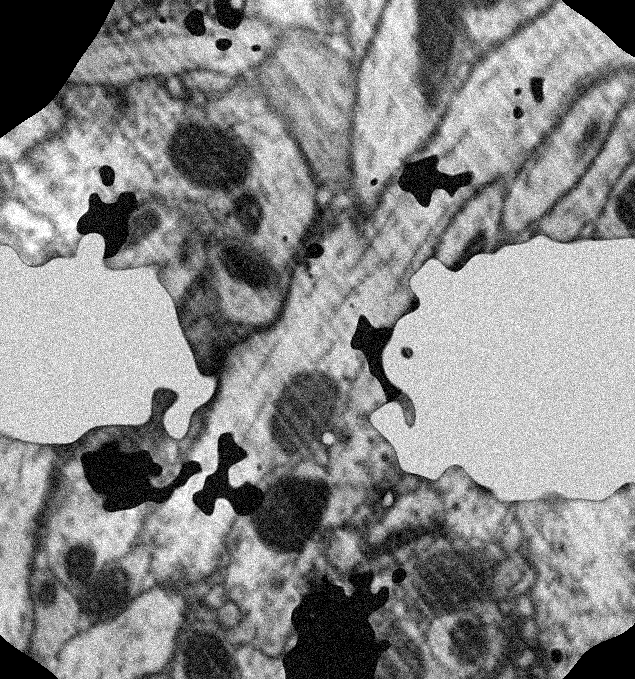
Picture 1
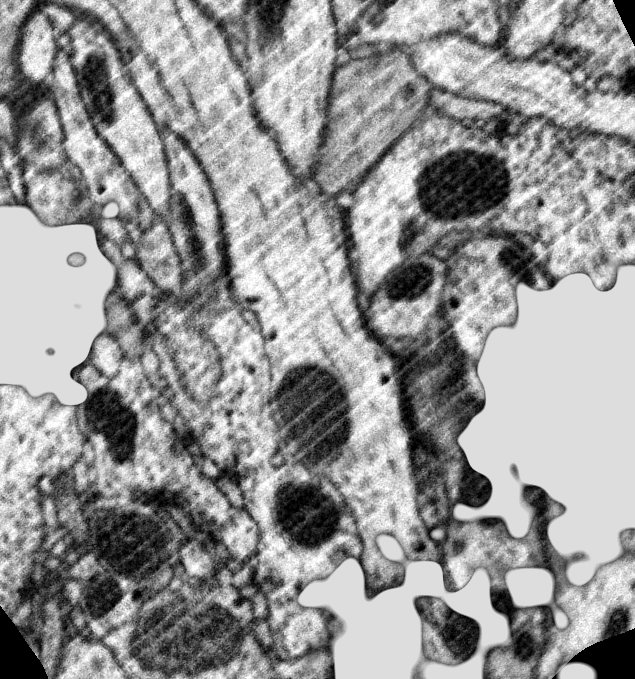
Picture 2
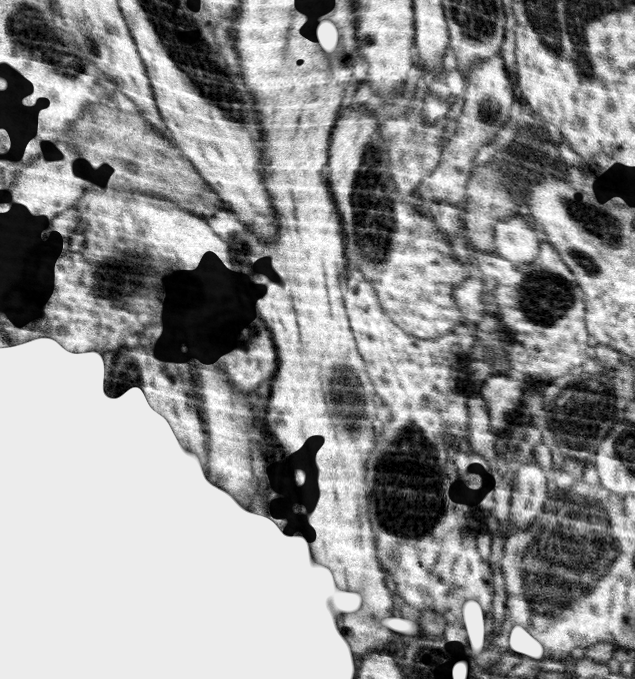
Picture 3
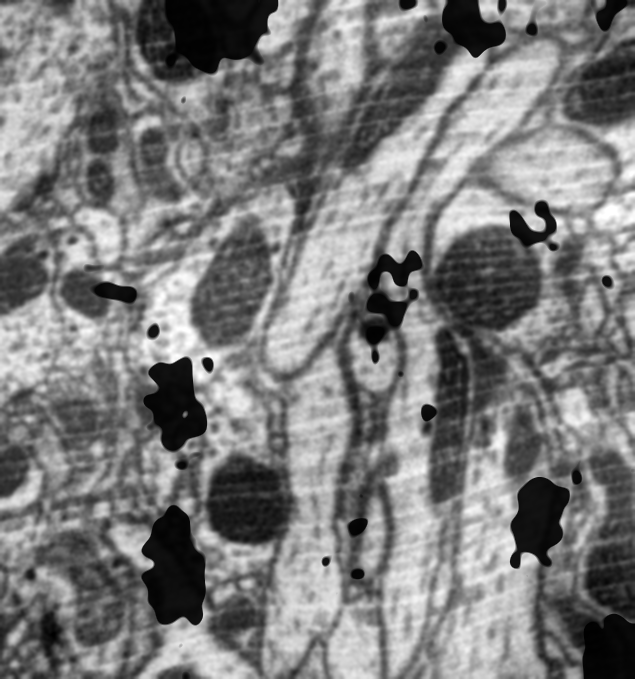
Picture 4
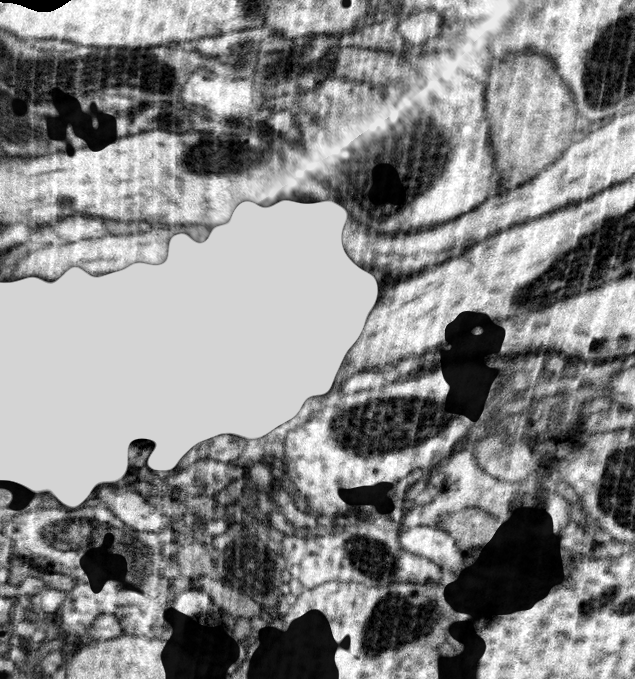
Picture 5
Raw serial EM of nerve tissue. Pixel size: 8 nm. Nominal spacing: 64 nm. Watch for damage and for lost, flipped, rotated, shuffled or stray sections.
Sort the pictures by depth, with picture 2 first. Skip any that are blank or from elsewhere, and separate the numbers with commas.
2, 1, 3, 5, 4

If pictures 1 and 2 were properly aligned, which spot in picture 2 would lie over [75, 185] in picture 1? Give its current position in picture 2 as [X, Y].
[588, 244]

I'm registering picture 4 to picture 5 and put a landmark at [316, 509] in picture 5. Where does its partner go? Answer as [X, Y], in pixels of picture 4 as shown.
[135, 349]

